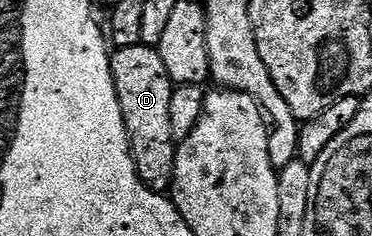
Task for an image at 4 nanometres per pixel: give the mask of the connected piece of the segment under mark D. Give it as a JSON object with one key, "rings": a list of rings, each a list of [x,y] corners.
{"rings":[[[140,42],[111,52],[111,73],[137,174],[145,186],[166,193],[173,182],[177,147],[169,126],[169,98],[173,87],[169,70],[165,70],[165,62],[161,62],[158,47]]]}

